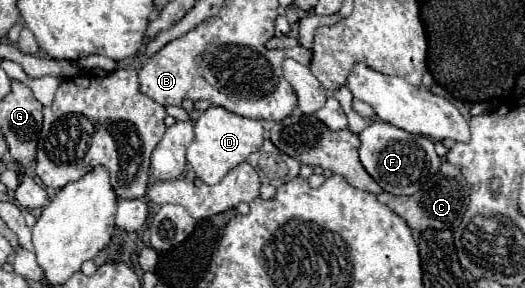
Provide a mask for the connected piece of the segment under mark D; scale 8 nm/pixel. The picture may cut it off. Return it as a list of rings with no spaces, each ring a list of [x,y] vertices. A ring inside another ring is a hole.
[[[211,106],[195,120],[195,140],[187,150],[187,164],[201,182],[217,184],[231,168],[247,162],[249,154],[257,152],[266,139],[261,120],[233,114],[221,106]]]

